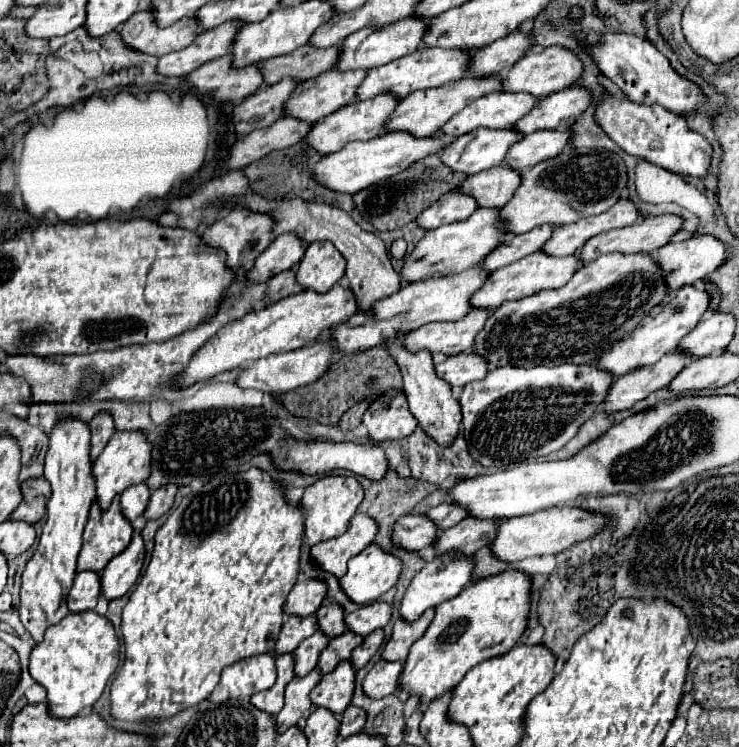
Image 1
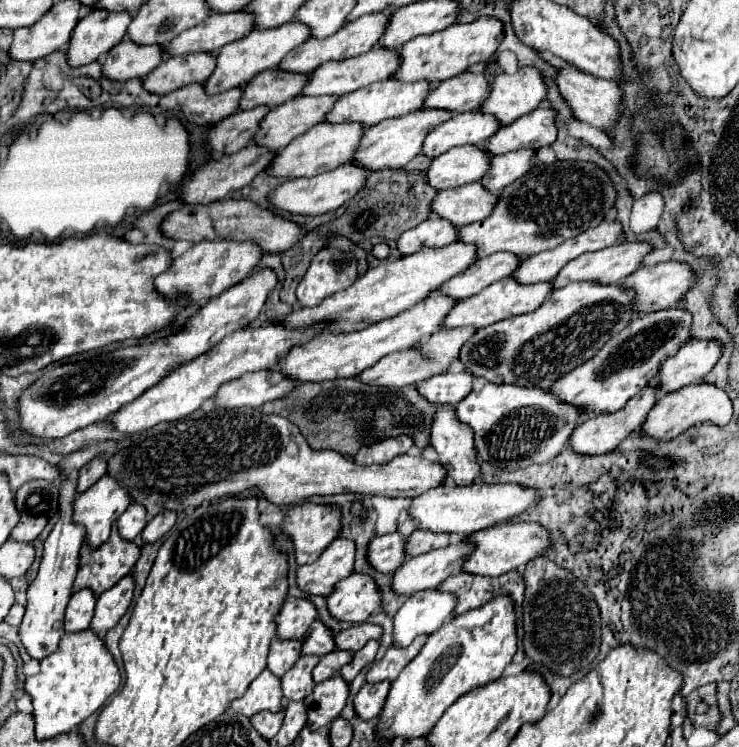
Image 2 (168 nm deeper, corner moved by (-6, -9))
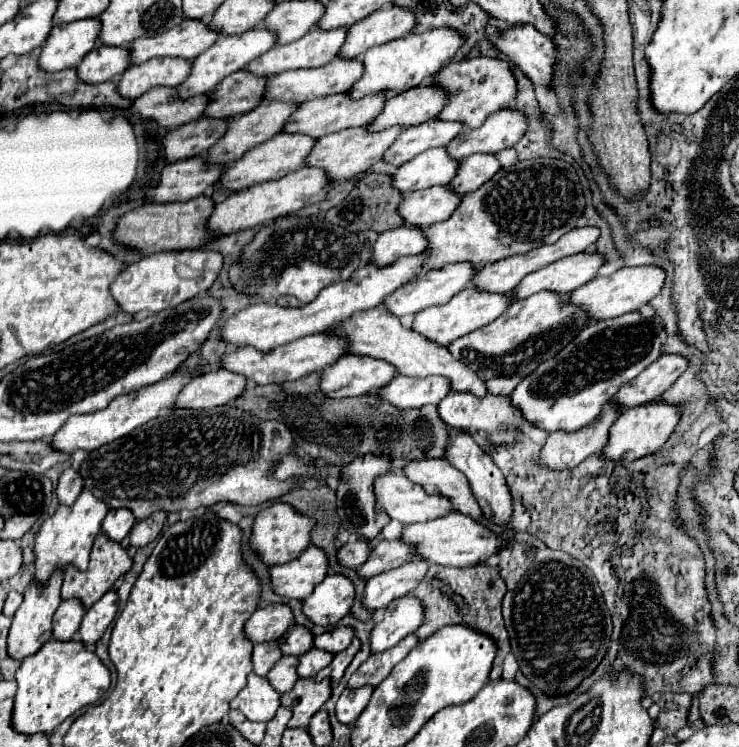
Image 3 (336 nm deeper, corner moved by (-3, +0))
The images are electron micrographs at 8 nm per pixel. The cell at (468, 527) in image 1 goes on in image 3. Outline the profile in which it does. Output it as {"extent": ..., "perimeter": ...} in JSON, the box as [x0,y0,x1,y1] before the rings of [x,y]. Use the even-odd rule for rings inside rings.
{"extent":[362,557,430,609],"perimeter":[[[416,557],[392,571],[384,571],[376,577],[370,577],[366,581],[362,603],[368,609],[380,609],[386,607],[392,599],[412,593],[428,573],[428,567],[430,563],[426,559]]]}

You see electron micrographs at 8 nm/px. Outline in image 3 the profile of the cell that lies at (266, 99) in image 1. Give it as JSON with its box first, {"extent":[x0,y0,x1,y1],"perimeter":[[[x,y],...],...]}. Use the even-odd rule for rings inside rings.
{"extent":[164,117,228,163],"perimeter":[[[200,117],[192,123],[180,125],[164,137],[164,157],[174,163],[178,159],[188,159],[192,155],[206,155],[208,149],[224,137],[228,129],[228,119]]]}

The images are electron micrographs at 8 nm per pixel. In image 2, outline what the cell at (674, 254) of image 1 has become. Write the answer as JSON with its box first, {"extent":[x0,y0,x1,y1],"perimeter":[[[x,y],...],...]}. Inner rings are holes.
{"extent":[621,262,695,312],"perimeter":[[[661,262],[629,274],[621,286],[633,288],[635,312],[655,312],[677,306],[679,298],[693,286],[695,274],[685,262]]]}

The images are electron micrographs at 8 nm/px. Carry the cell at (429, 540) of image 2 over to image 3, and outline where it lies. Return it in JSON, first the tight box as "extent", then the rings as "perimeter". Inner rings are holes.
{"extent":[358,537,416,579],"perimeter":[[[402,537],[398,539],[382,539],[374,545],[372,549],[372,555],[368,557],[368,561],[358,569],[358,573],[368,579],[372,575],[378,575],[382,571],[388,571],[388,569],[394,569],[394,567],[400,567],[408,561],[412,561],[416,557],[416,547],[414,543],[406,543]]]}

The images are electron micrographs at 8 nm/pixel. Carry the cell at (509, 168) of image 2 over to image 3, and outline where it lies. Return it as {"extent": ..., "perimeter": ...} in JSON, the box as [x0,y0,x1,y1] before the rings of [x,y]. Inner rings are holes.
{"extent":[452,153,502,195],"perimeter":[[[478,153],[470,155],[468,159],[460,161],[460,173],[456,173],[456,179],[452,179],[452,189],[460,195],[466,195],[470,191],[480,189],[486,181],[492,179],[494,173],[502,169],[496,155]]]}

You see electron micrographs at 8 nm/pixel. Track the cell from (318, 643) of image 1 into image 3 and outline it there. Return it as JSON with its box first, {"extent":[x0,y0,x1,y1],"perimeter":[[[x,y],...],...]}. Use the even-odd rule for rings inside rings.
{"extent":[268,655,300,693],"perimeter":[[[284,655],[274,667],[272,671],[268,673],[268,681],[272,683],[272,687],[280,693],[288,693],[292,691],[292,687],[296,685],[298,681],[298,663],[300,659],[296,655]]]}

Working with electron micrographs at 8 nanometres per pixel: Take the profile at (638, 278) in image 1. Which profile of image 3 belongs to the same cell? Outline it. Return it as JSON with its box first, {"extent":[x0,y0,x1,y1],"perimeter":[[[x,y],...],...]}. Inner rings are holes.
{"extent":[448,291,590,381],"perimeter":[[[540,291],[528,299],[514,301],[512,307],[496,321],[456,339],[448,345],[454,359],[476,369],[478,377],[488,381],[492,377],[528,377],[540,363],[558,355],[586,325],[590,323],[582,307],[564,299],[556,291]]]}

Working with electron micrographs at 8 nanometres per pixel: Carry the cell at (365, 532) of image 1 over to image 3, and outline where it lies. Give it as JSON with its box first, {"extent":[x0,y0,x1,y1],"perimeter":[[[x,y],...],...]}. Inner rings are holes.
{"extent":[270,545,328,599],"perimeter":[[[310,545],[298,559],[270,569],[272,589],[288,599],[306,599],[316,583],[328,575],[328,553]]]}

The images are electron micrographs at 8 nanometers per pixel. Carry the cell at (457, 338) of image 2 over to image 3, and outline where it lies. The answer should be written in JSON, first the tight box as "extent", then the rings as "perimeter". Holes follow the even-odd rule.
{"extent":[322,355,396,397],"perimeter":[[[344,355],[322,371],[322,391],[332,397],[356,397],[378,391],[396,377],[396,367],[384,359],[366,355]]]}

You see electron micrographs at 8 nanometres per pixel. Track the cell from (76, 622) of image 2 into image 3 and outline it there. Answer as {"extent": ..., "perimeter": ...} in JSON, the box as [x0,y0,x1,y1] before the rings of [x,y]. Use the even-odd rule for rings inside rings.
{"extent":[52,599,86,641],"perimeter":[[[64,599],[54,613],[54,627],[52,633],[56,639],[68,641],[76,635],[86,609],[80,605],[80,599]]]}

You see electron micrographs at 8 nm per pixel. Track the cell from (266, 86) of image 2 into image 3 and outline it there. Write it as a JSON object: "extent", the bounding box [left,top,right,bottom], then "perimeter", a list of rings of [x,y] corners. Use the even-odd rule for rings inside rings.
{"extent":[204,69,268,119],"perimeter":[[[246,69],[228,75],[210,95],[210,105],[204,115],[230,119],[252,111],[264,101],[268,77],[254,75]]]}

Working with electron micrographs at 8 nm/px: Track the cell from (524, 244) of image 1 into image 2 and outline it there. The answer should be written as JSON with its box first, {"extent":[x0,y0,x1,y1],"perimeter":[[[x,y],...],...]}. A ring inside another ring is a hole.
{"extent":[437,252,519,302],"perimeter":[[[509,252],[491,254],[491,256],[481,258],[475,264],[471,264],[471,268],[467,268],[467,272],[461,272],[459,276],[451,278],[437,292],[443,296],[451,296],[455,302],[461,302],[465,298],[475,296],[489,284],[511,276],[513,270],[517,268],[517,264],[519,264],[519,258]]]}

